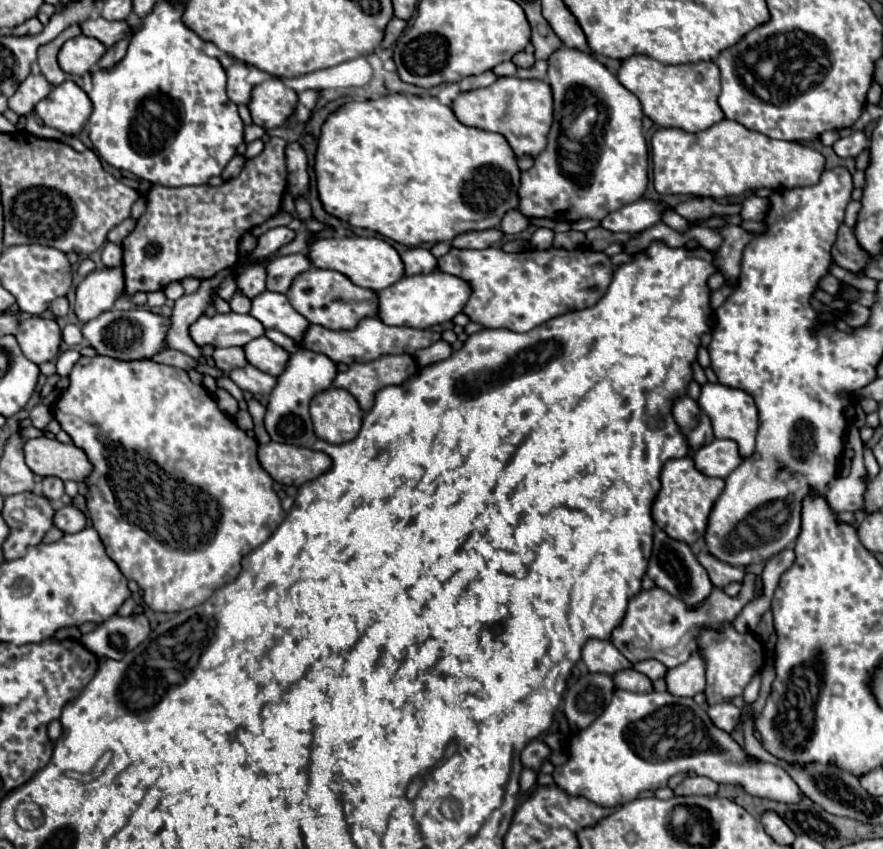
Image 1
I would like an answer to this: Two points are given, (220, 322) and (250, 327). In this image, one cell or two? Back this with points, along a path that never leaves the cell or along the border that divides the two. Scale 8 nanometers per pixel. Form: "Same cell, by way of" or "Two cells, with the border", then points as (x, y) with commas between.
Same cell, by way of (235, 325)

